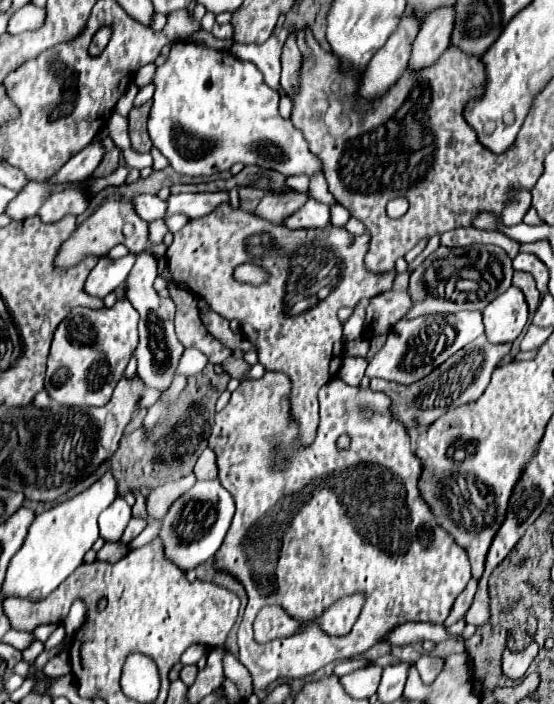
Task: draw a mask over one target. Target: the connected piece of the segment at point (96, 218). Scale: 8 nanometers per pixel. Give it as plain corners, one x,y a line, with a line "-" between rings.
105,200
87,220
83,220
75,232
61,244
57,256
55,256
55,266
59,266
61,270
69,270
77,264
81,264
87,256
105,256
115,244
125,244
129,248
129,252
139,252
145,250
147,246
153,250
153,256
163,256
165,254
165,244
153,246
147,240
147,222
143,222
137,214
135,208
131,206
131,202
123,202
123,200

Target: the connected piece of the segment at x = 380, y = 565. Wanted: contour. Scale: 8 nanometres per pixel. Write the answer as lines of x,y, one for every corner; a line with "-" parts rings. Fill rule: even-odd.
265,372
265,376
261,380
243,380
241,386
231,394
229,404
221,412
217,412
215,424
213,424
213,432
209,436
209,448
213,448
215,454
217,454
219,482
231,492
231,496
235,498
235,504
237,504
237,512
233,516
231,528
229,528
221,548
215,554
215,564
217,564
217,568
227,570
233,576
237,576
243,582
243,586
247,590
247,596
249,596
249,604
245,608
241,626
239,626
237,642
239,642
239,652
241,652
239,660
251,672
255,688
265,688
267,684
271,684
277,678
305,678
305,676
321,670
329,662
345,660
345,658
353,658
357,654
363,654
373,644
377,644
385,632
389,632
391,628
395,628
399,624
405,624
405,622
445,622
445,618
447,618
447,614
449,614
457,594
467,586
467,582
471,578
471,566
469,566
467,552
463,548
455,546
453,536
449,532
445,532
437,524
431,508
427,506
427,502
421,496
421,490
417,486
419,476
421,476
421,460
409,448
409,436
407,436
405,426
401,422
395,422
395,418
391,418
387,396
383,392
373,392
369,388
365,388
365,390
351,388
343,380
337,380
337,378
335,378
335,382
327,382
319,390
319,426
317,426
315,440
309,446
301,444
301,432
299,432
299,424
291,416
289,396
291,396
291,380
283,372
-
343,432
347,432
351,436
351,446
347,450
337,450
335,442
337,442
337,438
-
279,446
283,448
283,456
287,460
287,466
283,470
275,470
273,462
271,462
271,460
275,460
275,452
277,452
-
353,594
363,594
365,596
365,604
363,604
359,620
355,622
351,632
345,634
345,636
329,636
327,632
323,632
319,628
319,618
339,598
353,596
-
255,602
275,602
275,604
283,606
291,618
295,618
295,620
299,620
303,624
303,628
299,628
291,638
281,638
281,640
271,640
267,644
257,644
255,638
251,638
253,636

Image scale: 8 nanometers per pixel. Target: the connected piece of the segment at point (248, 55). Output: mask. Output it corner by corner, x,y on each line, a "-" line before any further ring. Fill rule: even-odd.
281,26
276,28
269,39
263,44
239,44
233,40
230,53
241,60
254,63
264,81
273,86
273,90
279,92
281,74
281,54
283,44
287,39
288,31

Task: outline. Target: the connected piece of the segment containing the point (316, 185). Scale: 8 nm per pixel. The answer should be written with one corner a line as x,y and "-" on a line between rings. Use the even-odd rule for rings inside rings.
315,174
315,178
311,178
311,196
317,200
317,202
323,202
323,204
337,204
337,200
333,198
333,194
329,192
327,188
327,182
325,182
325,176
323,174

